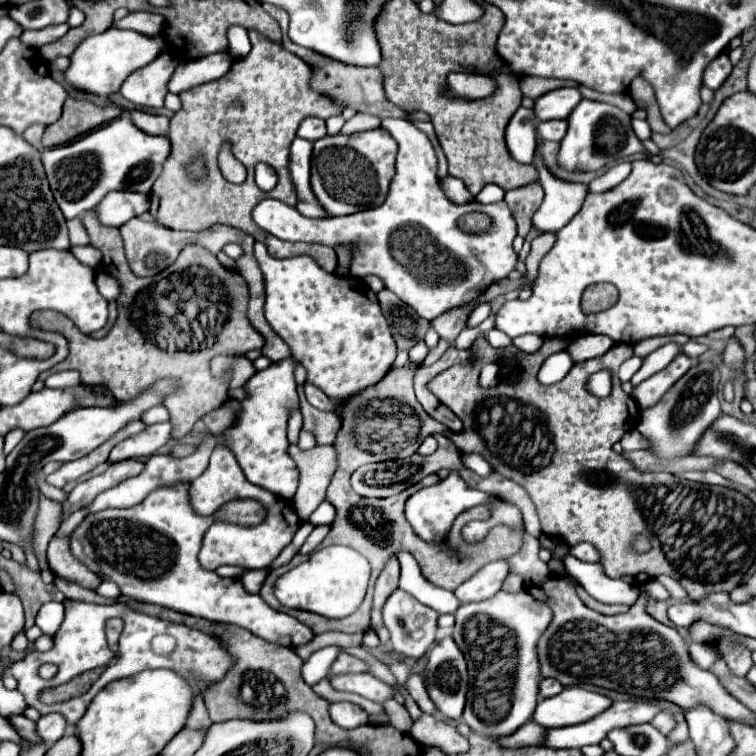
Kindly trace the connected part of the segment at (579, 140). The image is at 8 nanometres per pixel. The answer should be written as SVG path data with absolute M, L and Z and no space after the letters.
M582 99L568 117L568 133L560 141L558 163L570 171L596 171L638 151L644 151L644 147L640 141L636 141L636 135L630 127L630 115L614 105Z

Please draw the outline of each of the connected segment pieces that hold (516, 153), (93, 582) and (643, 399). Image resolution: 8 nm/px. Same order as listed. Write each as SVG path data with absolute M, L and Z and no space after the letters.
M520 107L506 125L506 149L518 163L532 163L536 153L536 127L532 109Z
M70 535L66 537L54 537L48 545L48 563L50 569L64 579L70 579L86 589L96 589L102 579L100 575L88 571L84 563L80 563L72 553L70 553Z
M680 353L674 363L670 363L670 367L662 369L660 375L654 375L650 379L646 379L640 385L634 387L632 391L632 399L638 403L640 409L648 409L654 407L662 395L680 379L686 375L686 371L694 365L694 361L690 357L686 357L684 353Z

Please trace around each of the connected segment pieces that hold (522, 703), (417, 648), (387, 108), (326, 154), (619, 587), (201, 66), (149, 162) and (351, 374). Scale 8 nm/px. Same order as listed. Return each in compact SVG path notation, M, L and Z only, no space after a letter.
M498 591L490 599L458 607L452 639L464 653L470 671L470 689L462 719L474 733L506 737L532 719L540 683L534 645L550 619L550 607L538 603L526 591Z
M396 589L384 603L382 619L384 619L386 629L390 631L390 643L398 653L412 657L412 659L420 659L422 655L428 653L436 635L436 613L430 607L412 599L402 589Z
M264 3L262 5L278 23L280 23L280 29L282 29L282 45L284 49L292 51L294 55L298 55L300 59L306 59L306 63L310 65L312 69L312 79L310 79L310 87L320 93L320 95L326 95L328 99L332 99L334 103L342 105L342 109L354 109L354 111L360 111L360 113L370 113L370 115L376 115L380 119L384 117L404 117L404 111L400 111L400 107L392 105L390 101L386 101L384 97L384 91L382 91L382 77L380 77L380 71L376 67L358 67L358 65L348 65L348 63L340 63L336 59L330 59L330 57L324 57L316 51L310 51L310 49L304 49L296 43L292 43L286 35L286 29L288 29L288 13L278 7L278 5L272 5L272 3Z
M378 127L372 131L362 131L354 135L326 135L314 143L312 161L318 177L310 179L312 191L320 207L332 215L352 215L364 209L372 209L384 203L390 179L394 177L396 161L396 141L394 137Z
M570 553L562 559L568 575L572 575L588 595L592 595L600 603L626 603L632 605L638 597L638 589L626 581L610 579L600 563L584 563L580 559L574 559Z
M216 53L198 61L182 61L168 83L168 91L180 93L182 89L186 91L190 87L224 77L230 71L228 67L232 67L232 63L234 59L228 53Z
M122 109L122 115L100 129L60 147L42 151L42 165L54 193L58 207L66 219L82 215L86 209L94 209L100 199L110 191L136 191L150 193L156 177L162 171L162 163L170 153L168 137L152 137L132 125L130 112Z
M260 241L254 243L254 257L264 277L264 317L308 371L306 383L322 389L334 403L342 403L390 371L396 359L394 339L376 293L360 277L334 277L312 257L284 263L270 257Z

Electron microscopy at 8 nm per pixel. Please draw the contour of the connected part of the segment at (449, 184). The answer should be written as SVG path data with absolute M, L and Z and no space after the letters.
M446 175L444 179L440 179L440 189L442 193L456 205L462 205L462 203L470 203L474 201L474 195L466 189L466 185L462 183L462 179L456 179L452 175Z

